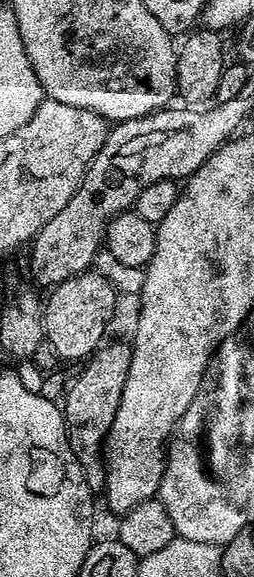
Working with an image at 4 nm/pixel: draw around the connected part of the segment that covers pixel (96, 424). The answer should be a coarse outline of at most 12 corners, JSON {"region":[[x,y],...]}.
{"region":[[108,344],[69,381],[69,439],[105,441],[116,418],[131,345]]}

